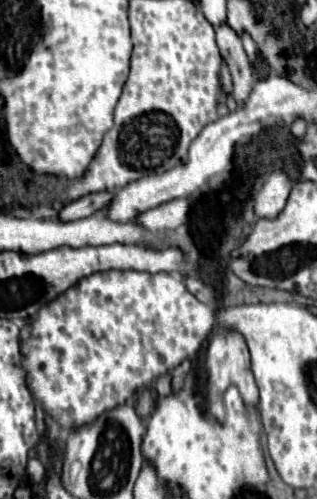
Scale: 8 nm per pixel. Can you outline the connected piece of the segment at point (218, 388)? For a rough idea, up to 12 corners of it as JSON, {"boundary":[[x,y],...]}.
{"boundary":[[220,331],[206,349],[208,411],[224,421],[222,393],[238,387],[248,411],[258,387],[244,337]]}

